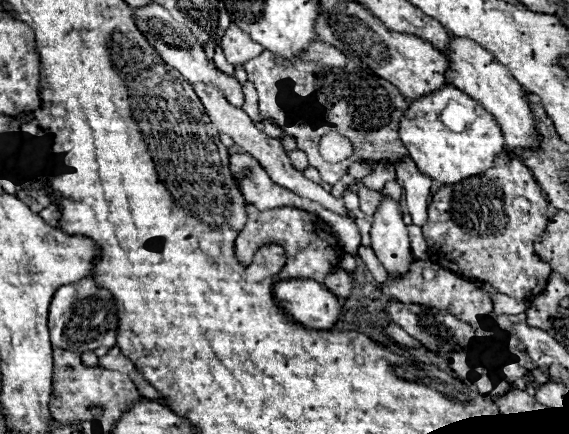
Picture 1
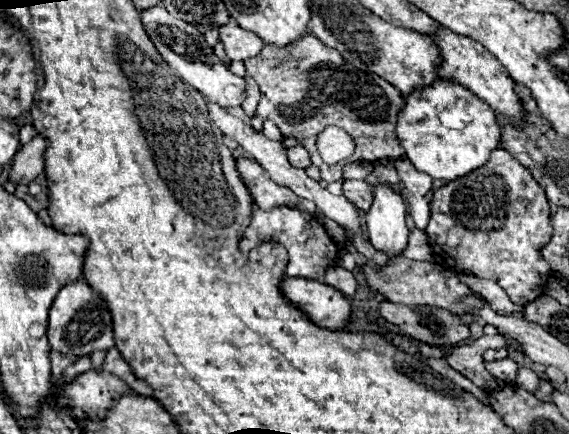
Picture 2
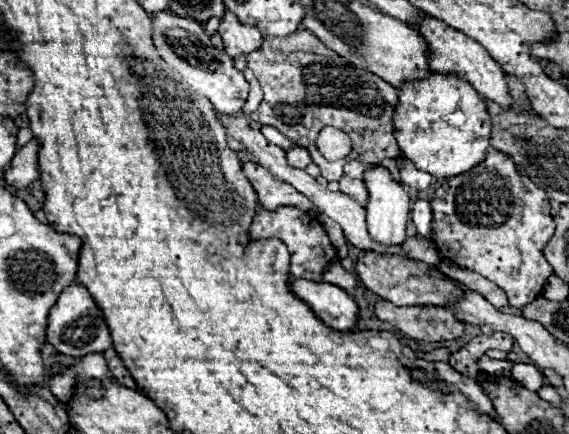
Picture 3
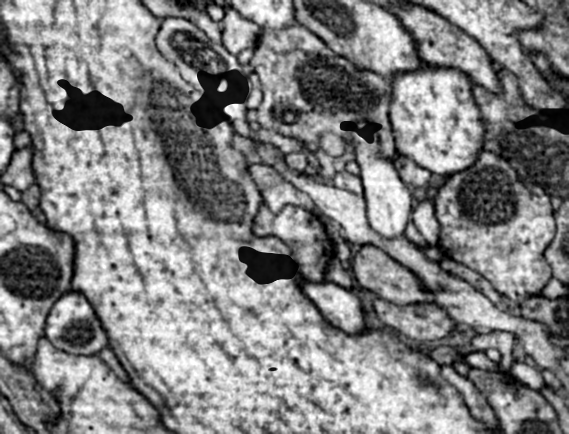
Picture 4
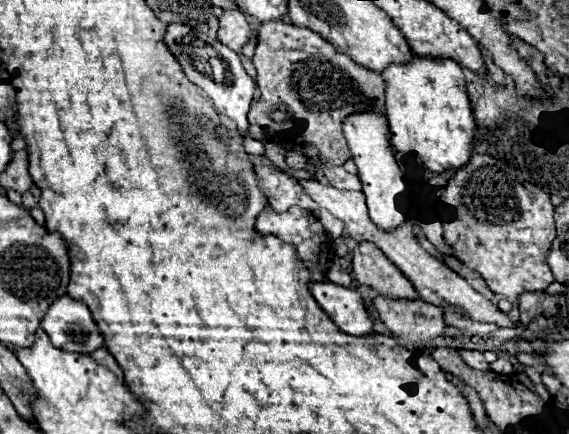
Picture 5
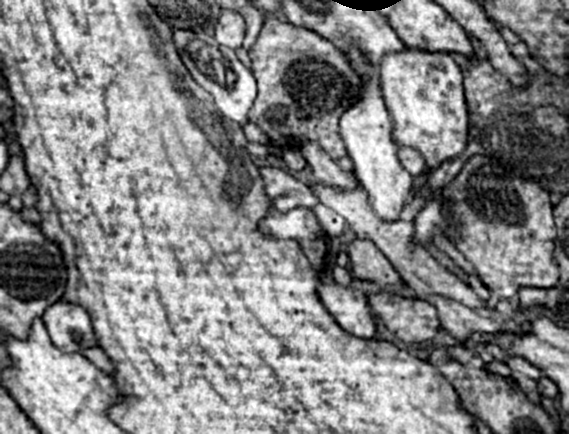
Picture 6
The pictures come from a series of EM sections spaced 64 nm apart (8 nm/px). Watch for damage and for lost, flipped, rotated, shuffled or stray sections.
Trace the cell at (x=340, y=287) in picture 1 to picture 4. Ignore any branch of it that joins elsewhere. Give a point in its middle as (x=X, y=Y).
(x=335, y=274)

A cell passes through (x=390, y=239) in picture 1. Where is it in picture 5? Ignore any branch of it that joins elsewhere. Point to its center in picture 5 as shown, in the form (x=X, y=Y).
(x=388, y=194)

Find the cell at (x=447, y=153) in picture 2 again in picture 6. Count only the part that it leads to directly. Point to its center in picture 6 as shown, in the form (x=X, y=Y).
(x=424, y=92)

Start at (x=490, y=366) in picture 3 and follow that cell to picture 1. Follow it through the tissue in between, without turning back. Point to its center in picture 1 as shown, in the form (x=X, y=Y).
(x=511, y=371)

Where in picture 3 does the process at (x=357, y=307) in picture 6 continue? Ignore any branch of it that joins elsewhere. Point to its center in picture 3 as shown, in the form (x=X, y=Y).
(x=334, y=307)

